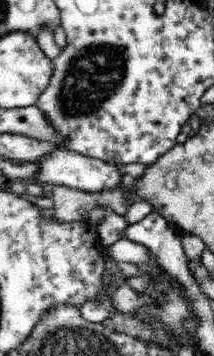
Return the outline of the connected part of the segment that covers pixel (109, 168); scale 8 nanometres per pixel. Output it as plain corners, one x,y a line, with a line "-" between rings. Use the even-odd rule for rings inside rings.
59,148
55,152
47,154
41,162
33,163
39,165
37,176
35,176
36,182
67,186
85,192
103,192
103,190
124,187
121,184
121,178
123,178
124,173
120,164
111,164
101,159
83,156
79,152
73,152
65,148

